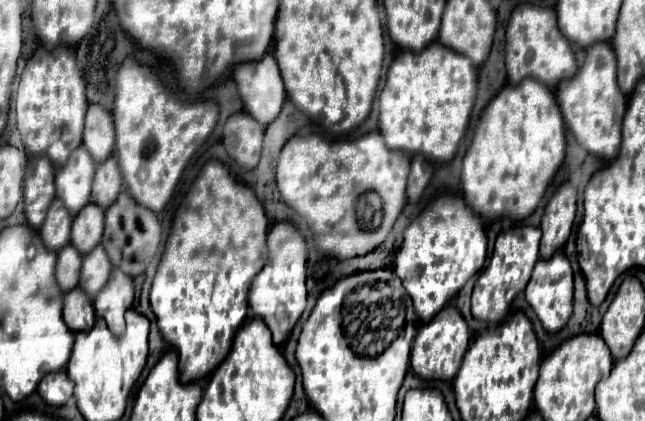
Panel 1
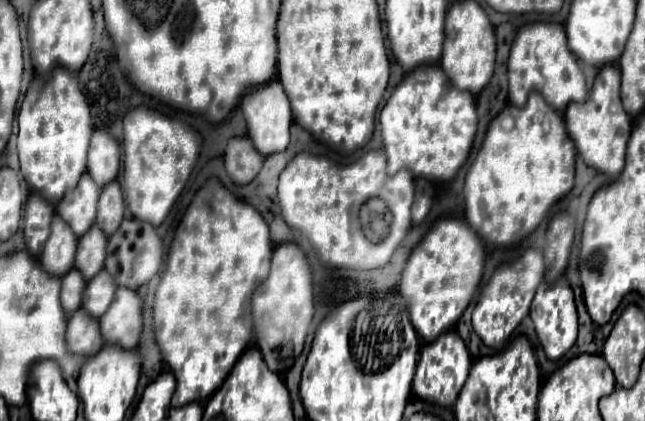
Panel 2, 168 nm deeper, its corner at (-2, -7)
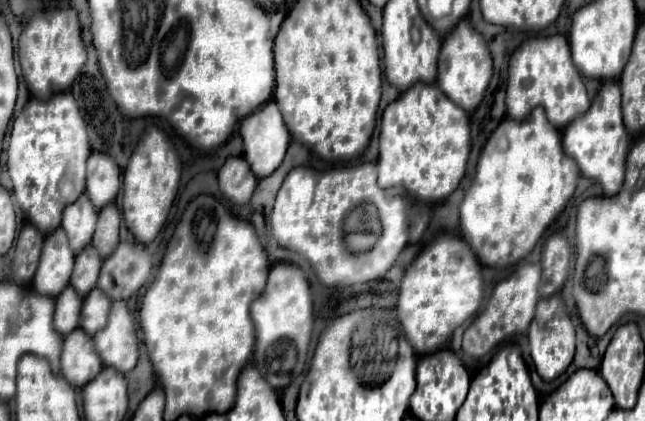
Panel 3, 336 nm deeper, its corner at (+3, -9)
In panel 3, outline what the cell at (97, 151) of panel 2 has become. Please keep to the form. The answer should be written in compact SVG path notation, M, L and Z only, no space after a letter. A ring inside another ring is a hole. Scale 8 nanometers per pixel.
M91 153L87 161L87 195L95 209L103 209L115 201L121 187L121 171L113 157L105 153Z

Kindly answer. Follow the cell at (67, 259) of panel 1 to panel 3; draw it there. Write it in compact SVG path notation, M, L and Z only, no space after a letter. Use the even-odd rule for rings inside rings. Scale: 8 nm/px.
M69 285L57 299L55 299L55 317L53 325L57 333L63 337L69 335L73 329L79 327L79 313L81 313L81 297Z

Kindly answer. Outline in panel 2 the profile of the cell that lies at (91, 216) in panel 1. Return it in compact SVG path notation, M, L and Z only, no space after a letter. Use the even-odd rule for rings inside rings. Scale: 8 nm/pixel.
M98 225L90 227L82 239L78 239L78 255L74 267L82 271L84 279L92 279L104 267L104 251L106 251L106 235L98 231Z

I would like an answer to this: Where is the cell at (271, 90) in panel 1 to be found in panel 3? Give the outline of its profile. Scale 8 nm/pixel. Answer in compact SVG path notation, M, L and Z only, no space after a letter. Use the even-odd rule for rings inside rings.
M269 101L263 107L259 107L253 115L243 119L239 125L239 133L243 137L243 147L245 147L243 157L245 157L245 161L249 161L249 167L253 169L253 173L257 173L257 179L273 175L277 171L277 167L283 163L285 151L287 151L289 141L291 141L289 131L283 123L283 117L277 109L277 103Z

